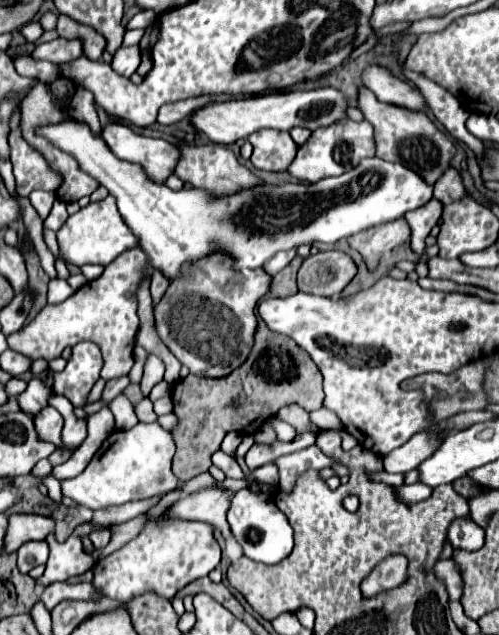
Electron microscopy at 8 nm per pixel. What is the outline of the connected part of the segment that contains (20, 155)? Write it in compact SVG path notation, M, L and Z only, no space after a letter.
M17 110L11 118L11 134L9 134L11 164L13 164L13 174L17 180L17 192L21 196L29 196L33 190L55 192L61 186L59 174L53 172L47 166L45 158L21 138L19 122L21 122L21 112Z

